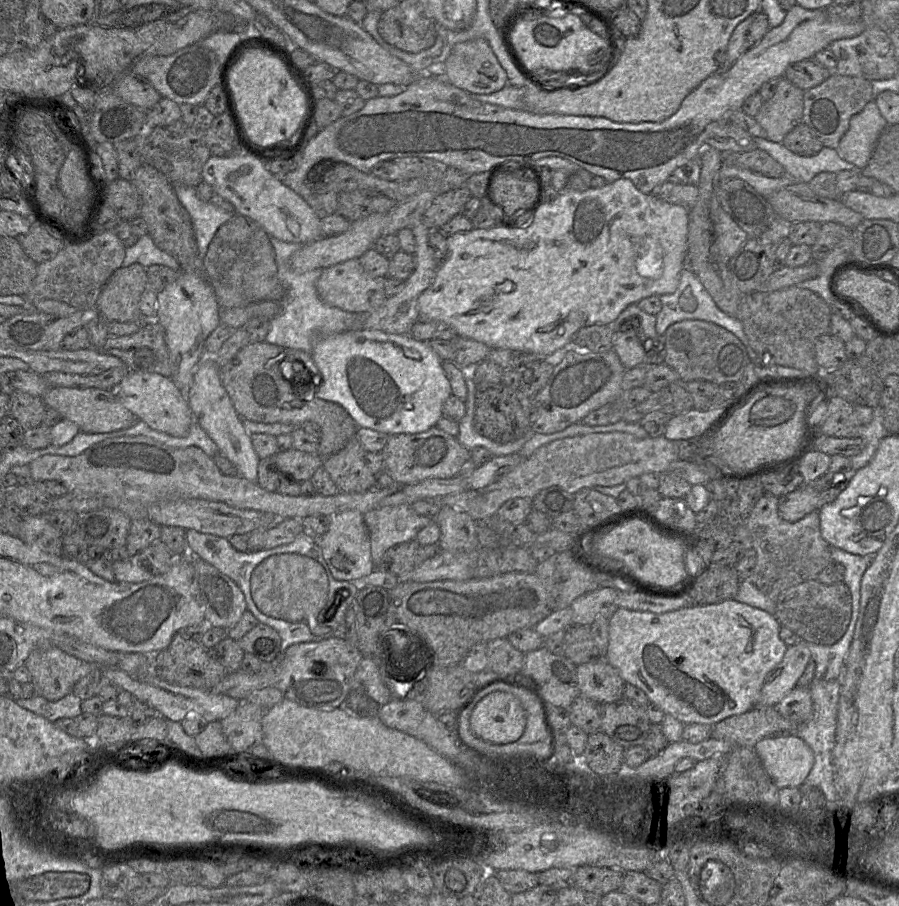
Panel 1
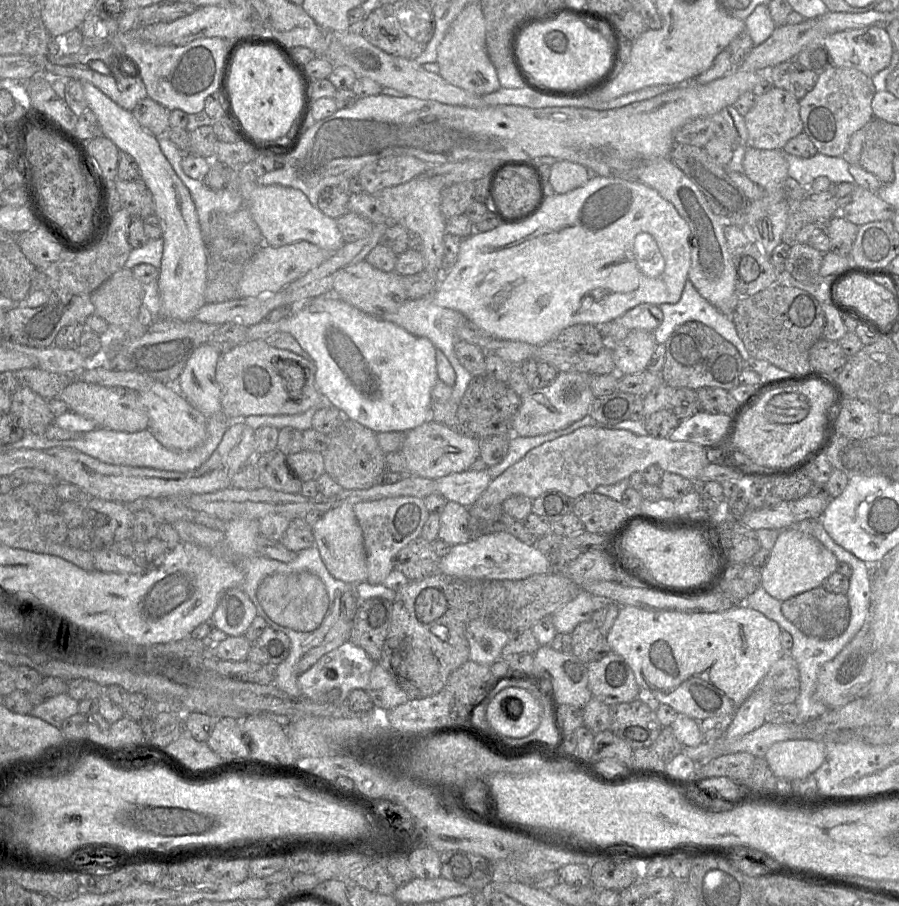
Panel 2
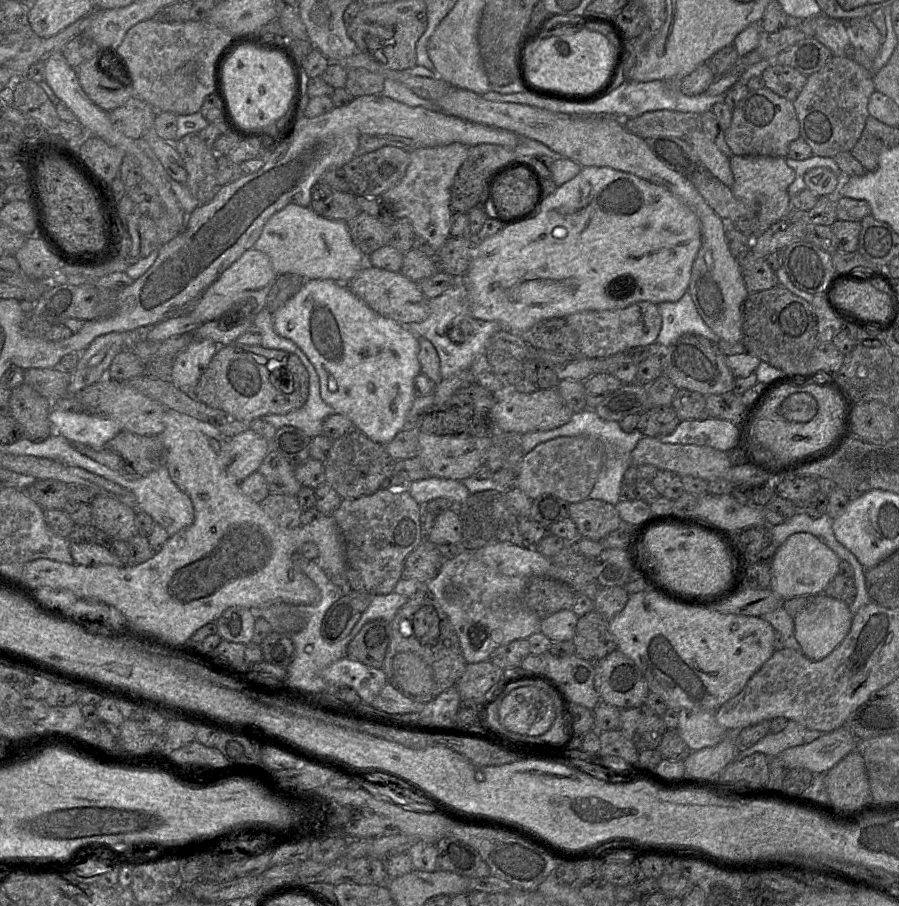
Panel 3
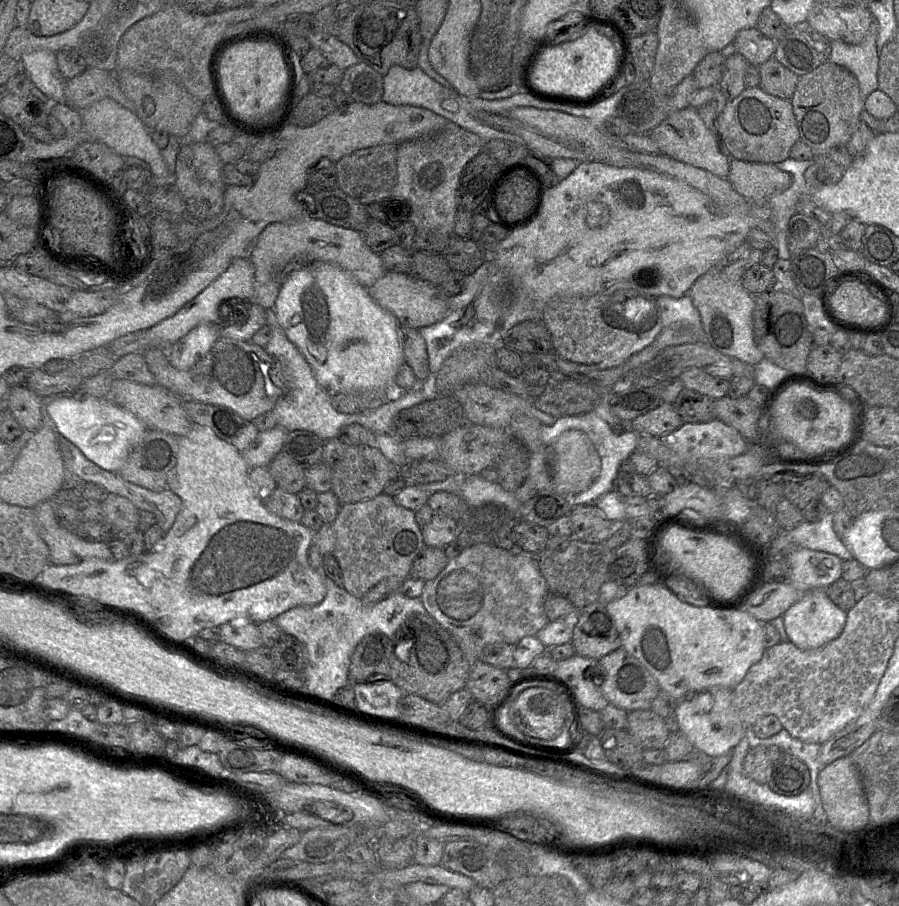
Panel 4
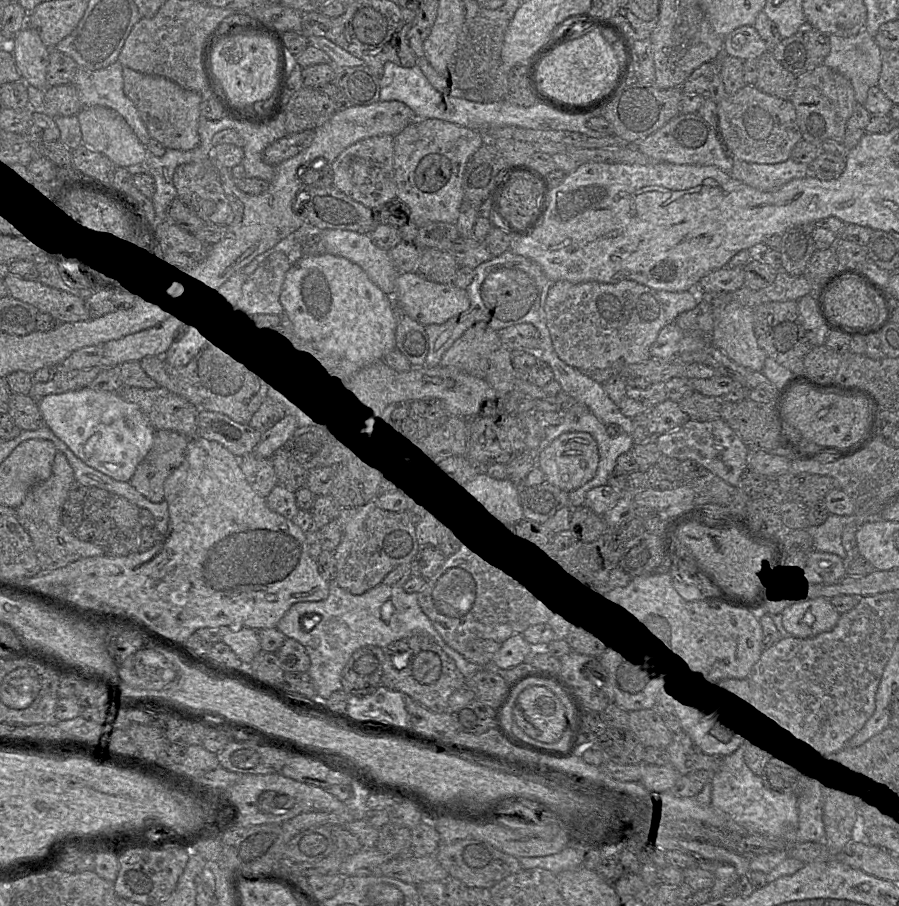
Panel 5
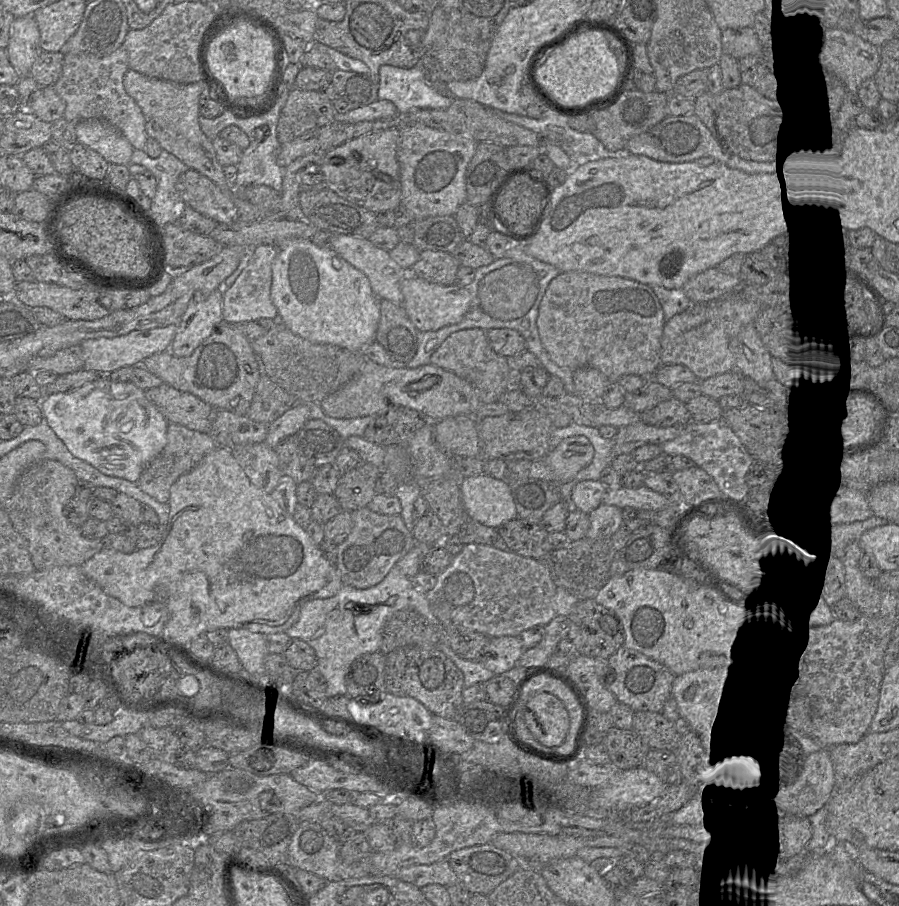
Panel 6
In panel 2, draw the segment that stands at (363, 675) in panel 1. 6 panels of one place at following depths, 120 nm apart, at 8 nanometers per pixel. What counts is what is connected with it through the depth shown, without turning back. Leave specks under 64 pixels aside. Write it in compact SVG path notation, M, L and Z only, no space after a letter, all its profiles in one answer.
M376 662L365 691L371 697L375 710L391 710L409 700L392 675Z

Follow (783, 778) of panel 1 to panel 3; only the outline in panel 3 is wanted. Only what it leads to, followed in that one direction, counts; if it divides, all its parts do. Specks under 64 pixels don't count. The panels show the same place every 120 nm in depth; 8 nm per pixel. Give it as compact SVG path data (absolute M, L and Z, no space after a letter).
M843 725L823 733L810 743L788 748L781 752L778 757L786 769L804 768L812 773L828 772L844 756L855 750L857 741L852 732Z

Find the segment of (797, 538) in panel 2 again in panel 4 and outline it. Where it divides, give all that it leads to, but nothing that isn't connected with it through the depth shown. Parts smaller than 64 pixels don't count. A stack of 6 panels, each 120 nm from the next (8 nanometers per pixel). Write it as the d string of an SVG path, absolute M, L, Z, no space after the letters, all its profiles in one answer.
M796 547L787 556L791 583L800 591L825 589L842 578L842 560L827 552Z

